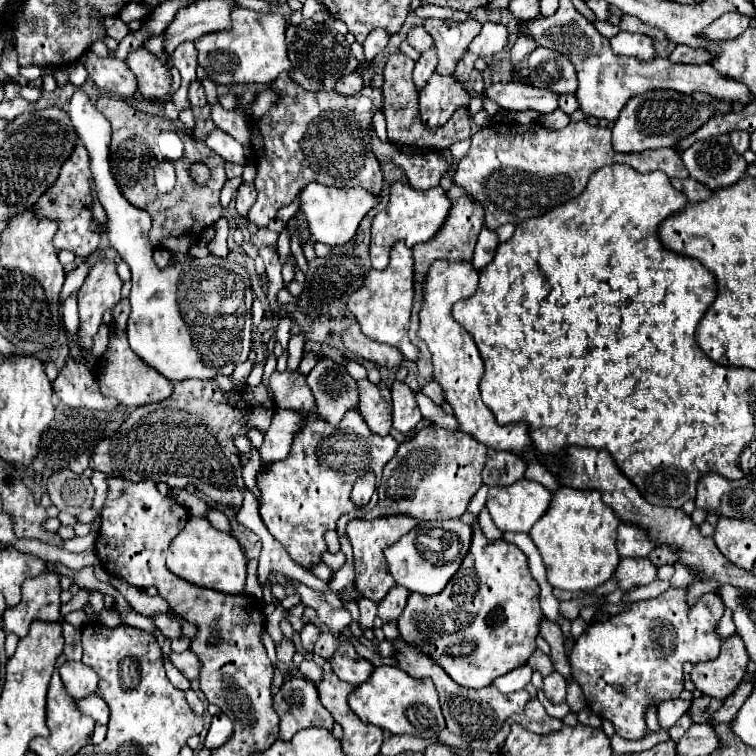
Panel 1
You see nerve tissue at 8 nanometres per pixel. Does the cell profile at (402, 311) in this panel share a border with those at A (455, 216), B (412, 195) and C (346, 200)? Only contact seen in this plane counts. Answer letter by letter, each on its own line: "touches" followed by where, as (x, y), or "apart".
A: touches (411, 307)
B: touches (389, 254)
C: apart

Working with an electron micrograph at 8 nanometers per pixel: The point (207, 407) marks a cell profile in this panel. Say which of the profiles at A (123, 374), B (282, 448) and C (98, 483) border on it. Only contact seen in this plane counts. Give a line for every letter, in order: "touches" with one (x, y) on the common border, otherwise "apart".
A: touches (156, 401)
B: touches (270, 421)
C: touches (100, 472)

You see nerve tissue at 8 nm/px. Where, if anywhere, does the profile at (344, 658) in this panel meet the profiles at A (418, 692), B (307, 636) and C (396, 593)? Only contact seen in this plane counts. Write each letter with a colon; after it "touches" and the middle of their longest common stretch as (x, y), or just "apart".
A: touches (367, 679)
B: apart
C: apart

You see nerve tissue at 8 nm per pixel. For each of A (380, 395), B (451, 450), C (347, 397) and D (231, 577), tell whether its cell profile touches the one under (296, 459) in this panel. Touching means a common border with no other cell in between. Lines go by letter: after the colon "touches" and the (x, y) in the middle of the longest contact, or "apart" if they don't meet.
A: touches (368, 426)
B: touches (391, 457)
C: touches (316, 408)
D: apart

